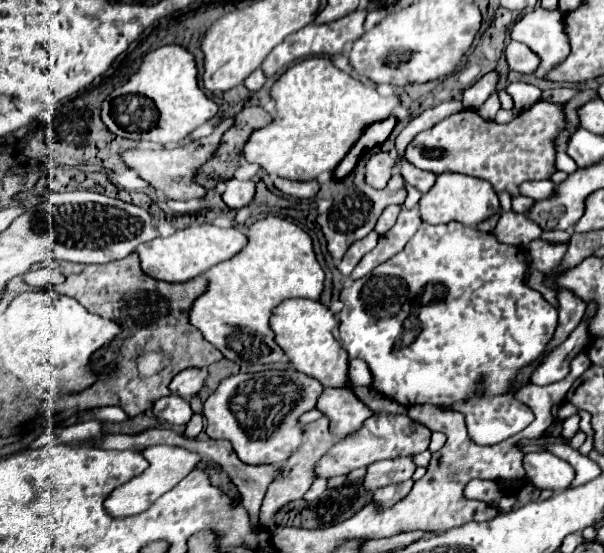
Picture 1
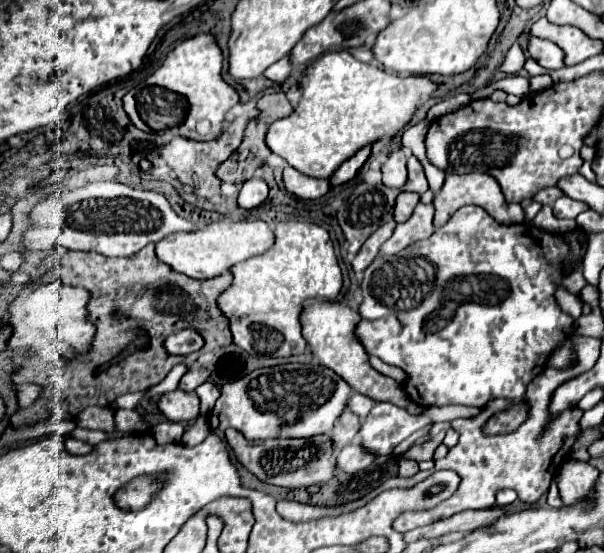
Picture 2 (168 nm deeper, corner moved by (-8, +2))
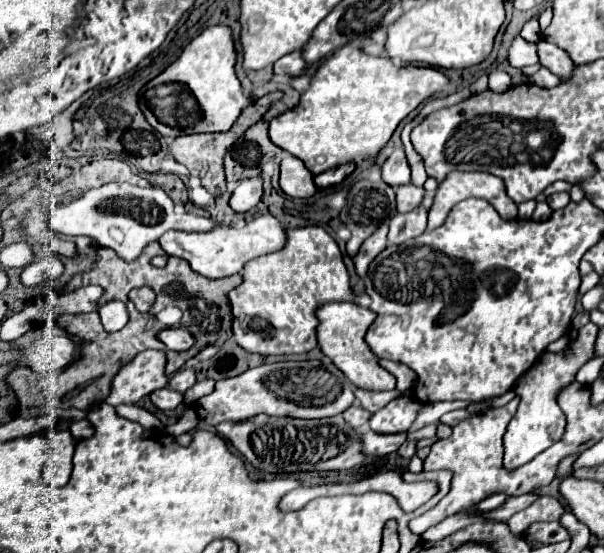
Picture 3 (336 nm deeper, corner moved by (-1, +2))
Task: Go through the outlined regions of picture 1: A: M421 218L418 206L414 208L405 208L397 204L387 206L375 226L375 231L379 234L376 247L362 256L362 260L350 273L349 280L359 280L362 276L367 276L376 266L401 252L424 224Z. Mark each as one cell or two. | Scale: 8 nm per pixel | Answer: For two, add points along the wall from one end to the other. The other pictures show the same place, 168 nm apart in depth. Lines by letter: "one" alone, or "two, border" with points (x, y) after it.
A: two, border (402, 206), (395, 222), (379, 236)

